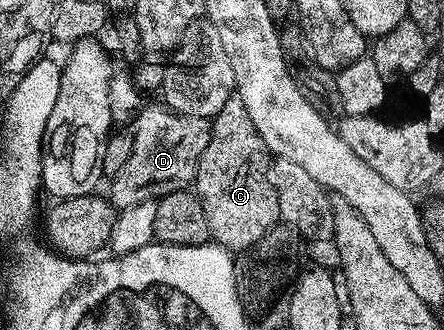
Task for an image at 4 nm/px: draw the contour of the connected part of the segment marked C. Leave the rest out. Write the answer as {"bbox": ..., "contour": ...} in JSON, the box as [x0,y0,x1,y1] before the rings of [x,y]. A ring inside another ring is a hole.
{"bbox":[194,96,281,252],"contour":[[[239,96],[226,100],[215,118],[211,119],[211,124],[212,135],[206,144],[206,152],[202,152],[198,160],[194,193],[200,199],[202,212],[206,212],[211,241],[229,252],[247,252],[281,221],[278,192],[274,192],[268,179],[270,155],[262,136],[258,136],[258,128],[254,128],[254,120],[250,120],[250,112],[246,112],[246,104],[242,104]]]}

